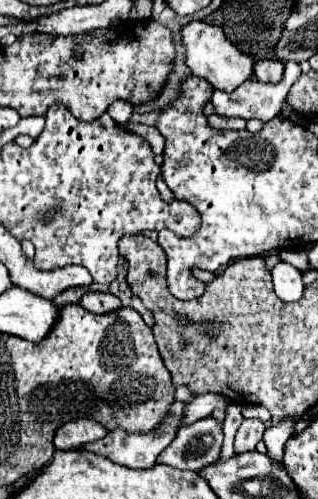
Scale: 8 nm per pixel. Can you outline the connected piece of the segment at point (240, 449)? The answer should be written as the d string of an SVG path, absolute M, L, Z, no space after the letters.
M244 419L240 429L238 429L238 437L234 443L236 453L244 453L244 451L254 451L256 443L262 441L264 435L264 423L258 419Z

